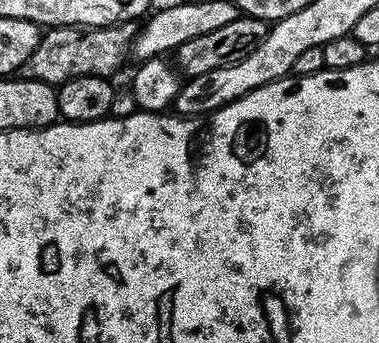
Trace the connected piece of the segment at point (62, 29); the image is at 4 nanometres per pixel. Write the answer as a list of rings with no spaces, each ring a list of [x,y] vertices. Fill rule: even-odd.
[[[119,23],[117,25],[60,25],[45,30],[30,58],[23,63],[20,73],[23,77],[31,77],[40,83],[48,83],[55,87],[68,83],[68,79],[80,79],[80,75],[100,75],[113,78],[114,72],[125,63],[132,49],[136,29],[133,24]]]

